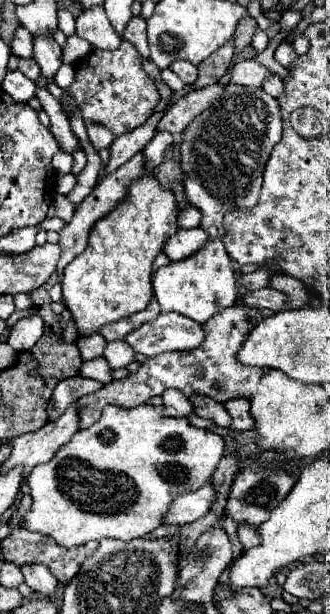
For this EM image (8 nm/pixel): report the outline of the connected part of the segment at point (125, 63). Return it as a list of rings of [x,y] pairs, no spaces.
[[[123,40],[117,50],[91,52],[85,60],[81,60],[75,68],[75,84],[71,84],[67,92],[75,98],[85,122],[109,126],[109,130],[117,136],[141,126],[161,100],[155,84],[141,68],[141,56],[137,48],[127,40]]]

